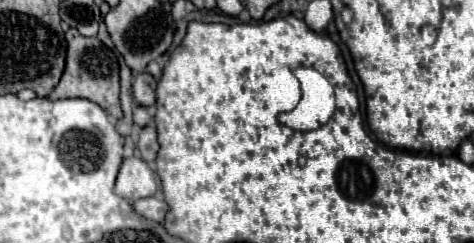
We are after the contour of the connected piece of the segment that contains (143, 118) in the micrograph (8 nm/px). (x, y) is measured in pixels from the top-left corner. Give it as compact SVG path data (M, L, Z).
M134 105L134 123L136 123L138 127L148 127L148 125L152 125L152 115L150 115L150 111L148 111L146 107Z

